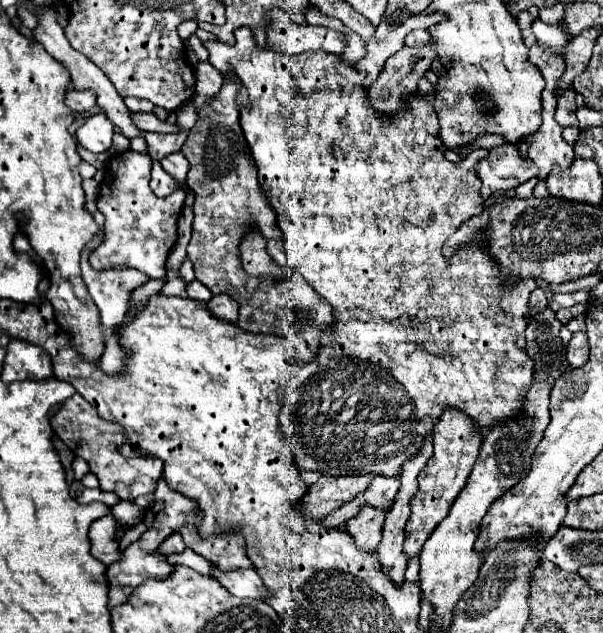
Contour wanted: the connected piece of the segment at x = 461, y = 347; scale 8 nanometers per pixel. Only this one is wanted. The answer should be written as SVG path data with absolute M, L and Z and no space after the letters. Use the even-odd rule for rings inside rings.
M238 27L234 31L236 43L234 45L224 45L222 41L204 41L202 45L210 53L210 63L226 77L234 75L242 87L248 91L248 107L240 107L240 125L244 131L244 137L250 145L250 151L254 153L254 159L258 161L258 171L260 171L260 181L268 181L270 193L268 201L272 209L278 213L278 225L284 231L284 243L286 243L286 256L288 267L280 269L274 265L264 251L266 241L262 239L260 233L250 233L244 237L240 245L242 261L246 273L252 277L274 277L282 281L290 275L287 268L298 271L306 283L320 295L324 297L334 309L336 309L336 325L332 333L324 333L320 337L322 349L318 353L318 365L322 371L312 371L306 381L296 385L294 391L294 377L290 379L290 393L284 397L284 409L282 409L282 429L286 435L286 443L290 449L290 455L294 461L298 461L300 469L306 471L322 471L324 475L360 475L360 473L372 473L372 475L396 475L406 459L410 459L422 445L424 435L434 427L438 421L438 415L446 405L458 407L470 417L474 417L480 427L490 427L496 421L504 421L506 417L512 417L518 413L520 403L524 399L524 389L532 381L532 361L526 355L526 341L524 341L524 327L530 319L530 309L528 309L528 295L536 287L534 279L516 279L514 285L508 285L508 273L504 267L494 261L492 253L486 249L488 247L488 231L480 229L466 245L458 245L458 249L452 253L452 257L442 255L442 247L448 239L448 235L454 233L468 217L474 217L482 213L484 209L484 199L480 195L480 177L476 175L474 169L458 169L456 163L448 161L444 157L444 143L438 141L436 137L440 135L440 125L438 117L434 111L434 99L436 91L414 91L406 93L402 97L402 105L394 113L382 113L374 109L368 89L362 85L366 79L364 71L358 71L352 63L344 63L342 59L306 59L304 55L298 57L286 57L282 53L274 53L272 49L258 47L254 43L254 33L250 27ZM338 351L346 359L334 359L334 353Z

